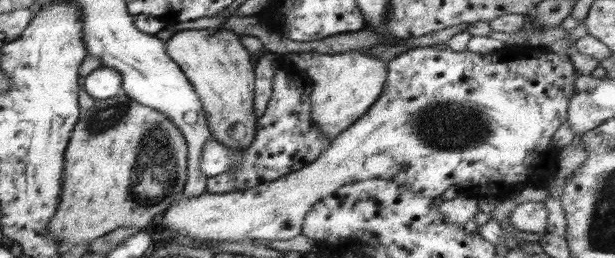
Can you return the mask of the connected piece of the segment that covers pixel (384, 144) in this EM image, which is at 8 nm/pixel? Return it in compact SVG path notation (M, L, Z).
M425 46L425 47L414 47L408 48L407 51L391 59L387 65L388 76L383 88L383 93L379 96L379 99L375 101L373 105L364 113L351 127L342 131L335 139L329 149L326 149L317 159L289 175L280 177L273 181L268 181L247 189L245 191L237 191L233 193L209 193L205 192L195 197L179 196L178 200L173 205L169 206L166 212L163 212L163 228L167 228L175 237L190 237L191 241L194 242L242 242L243 240L251 239L253 241L268 240L273 242L274 240L289 240L299 236L302 233L302 227L304 225L306 214L310 209L321 199L325 199L328 195L333 195L341 187L345 187L353 182L365 181L373 178L381 178L389 181L389 183L395 183L403 185L410 189L416 196L428 197L434 199L440 199L441 195L449 187L459 187L462 193L471 194L475 198L481 198L483 196L495 196L501 201L508 199L509 195L517 193L523 187L527 185L539 186L545 188L550 195L543 201L548 211L548 227L547 233L565 237L566 231L566 217L563 212L561 200L559 197L552 196L552 189L557 185L564 183L563 179L557 176L558 171L558 153L559 150L555 146L552 137L553 133L557 131L557 128L561 123L565 123L568 116L568 105L570 97L575 93L575 78L578 69L572 64L571 59L567 55L557 55L556 53L543 51L539 57L514 57L508 58L504 56L502 52L491 52L490 54L480 54L472 52L471 50L455 51L449 48L438 49L436 46Z

